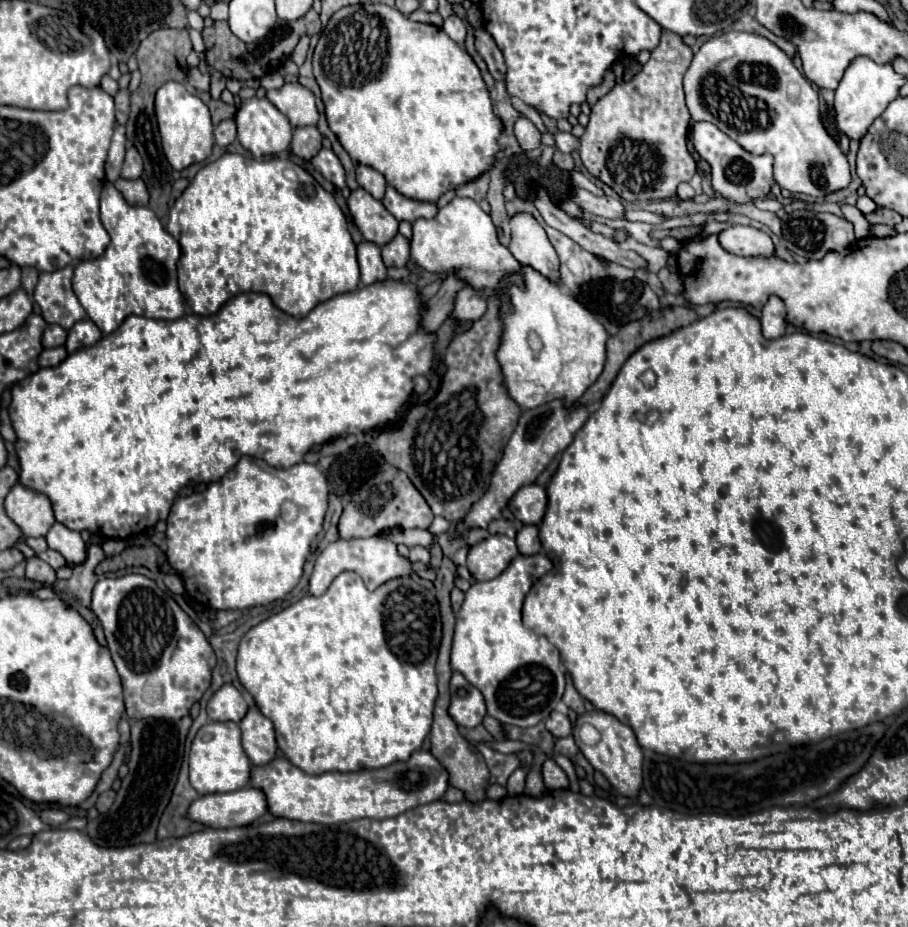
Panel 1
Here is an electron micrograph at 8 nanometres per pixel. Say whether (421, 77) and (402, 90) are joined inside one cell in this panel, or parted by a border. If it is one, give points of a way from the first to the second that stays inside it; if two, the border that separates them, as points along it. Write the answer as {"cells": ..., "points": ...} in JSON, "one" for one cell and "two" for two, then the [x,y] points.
{"cells":"one","points":[[412,85]]}

